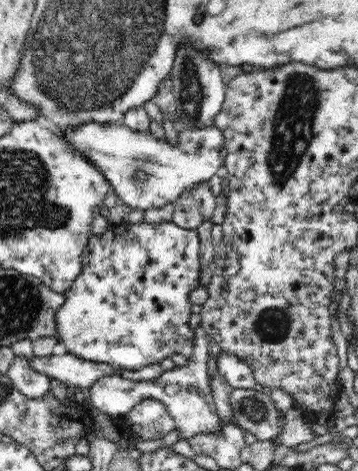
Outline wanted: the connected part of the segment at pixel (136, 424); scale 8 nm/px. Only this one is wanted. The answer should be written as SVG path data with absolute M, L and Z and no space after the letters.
M154 398L142 400L126 418L118 419L123 434L126 437L143 436L144 440L150 438L163 438L176 428L175 420L164 407L164 404Z

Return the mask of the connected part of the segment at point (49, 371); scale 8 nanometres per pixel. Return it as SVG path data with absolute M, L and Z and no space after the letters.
M61 354L28 358L32 371L58 379L68 385L84 391L90 390L100 378L113 375L122 377L125 370L117 370L110 364L90 362L72 354Z

